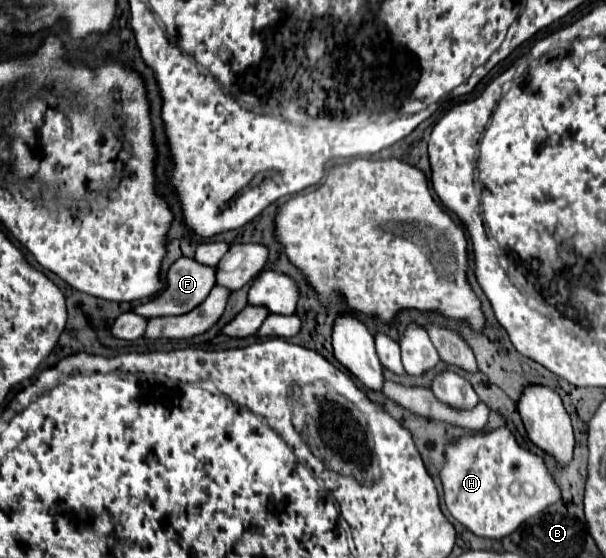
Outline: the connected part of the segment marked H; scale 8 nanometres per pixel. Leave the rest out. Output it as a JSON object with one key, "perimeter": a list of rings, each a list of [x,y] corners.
{"perimeter":[[[507,427],[489,433],[469,433],[457,441],[447,441],[443,455],[445,461],[439,477],[443,483],[445,507],[453,519],[477,537],[501,541],[517,531],[525,519],[561,499],[561,487],[547,469],[545,459],[523,449]]]}

